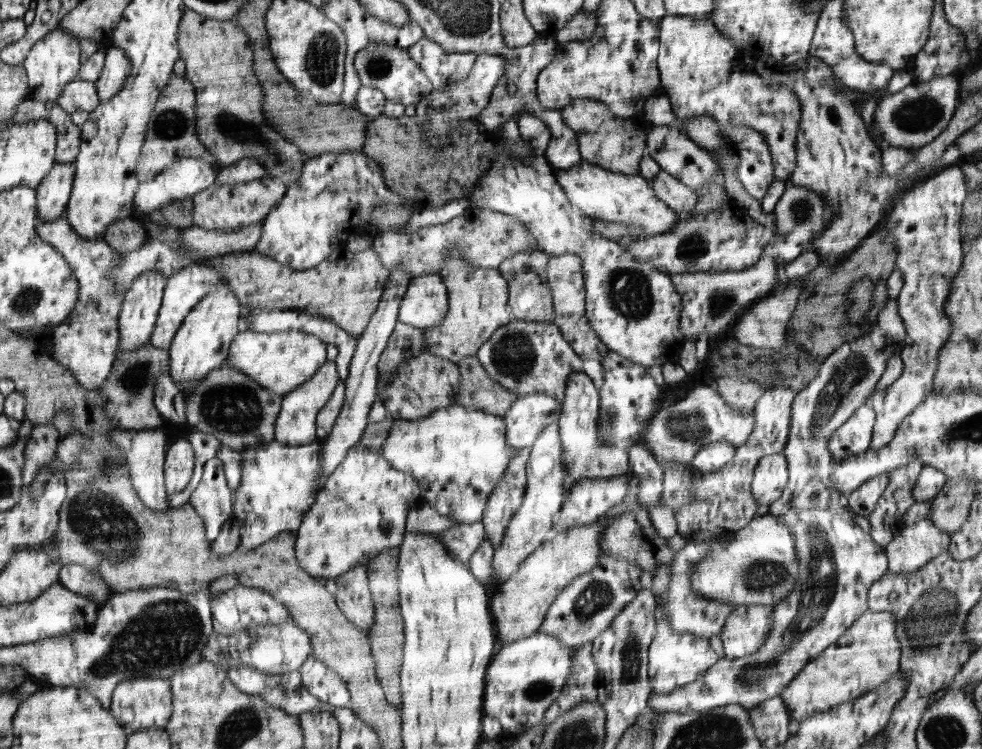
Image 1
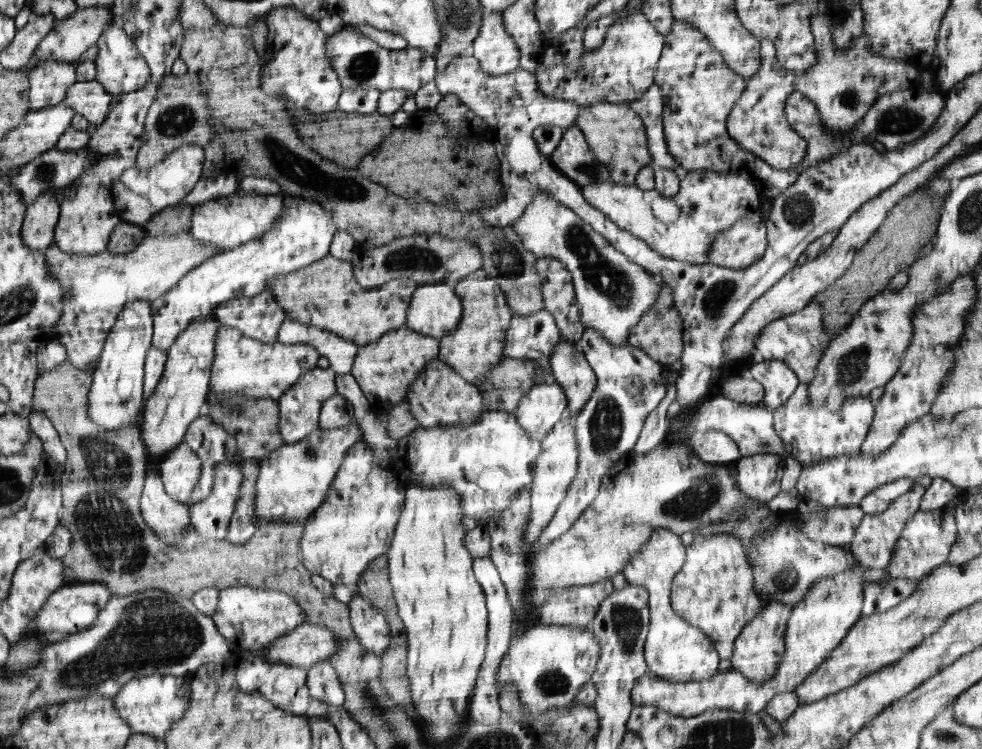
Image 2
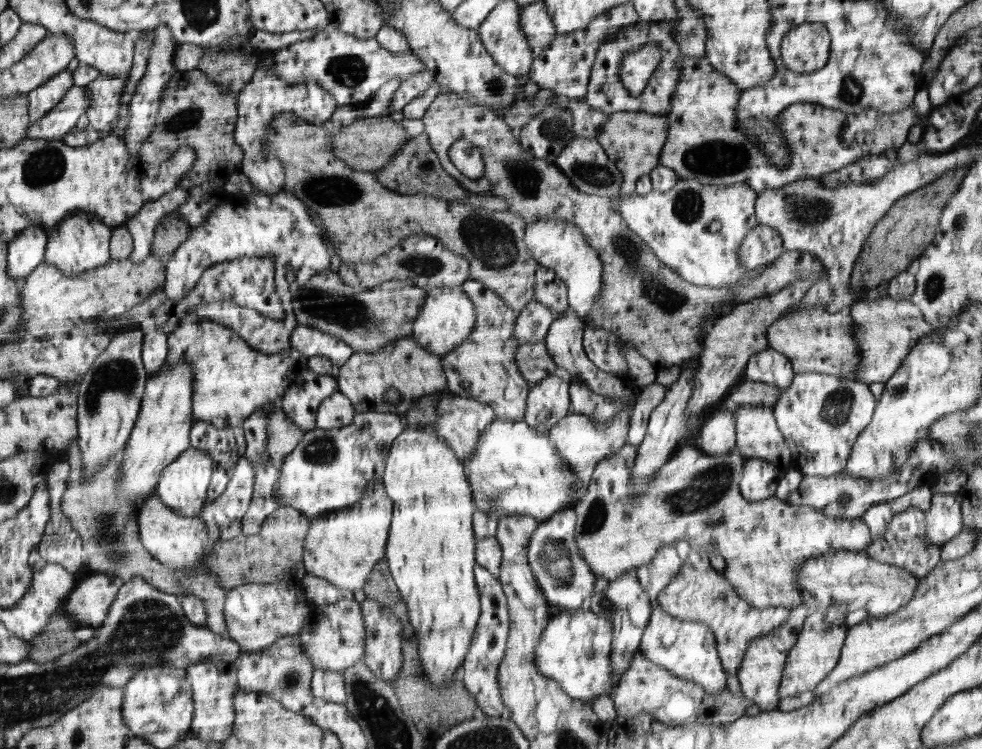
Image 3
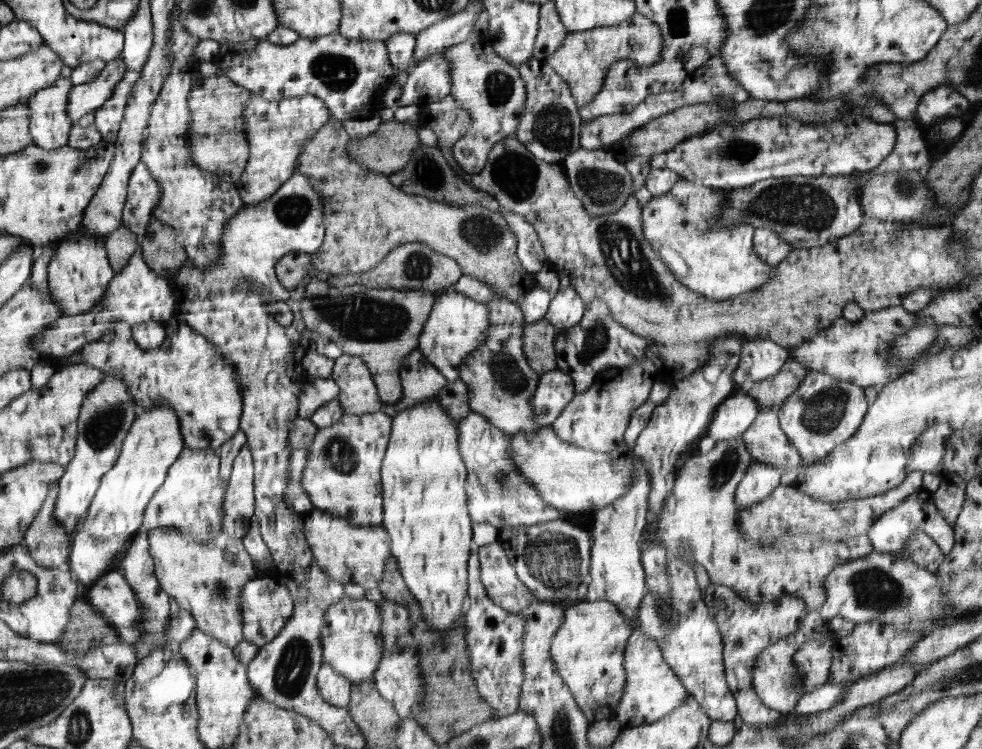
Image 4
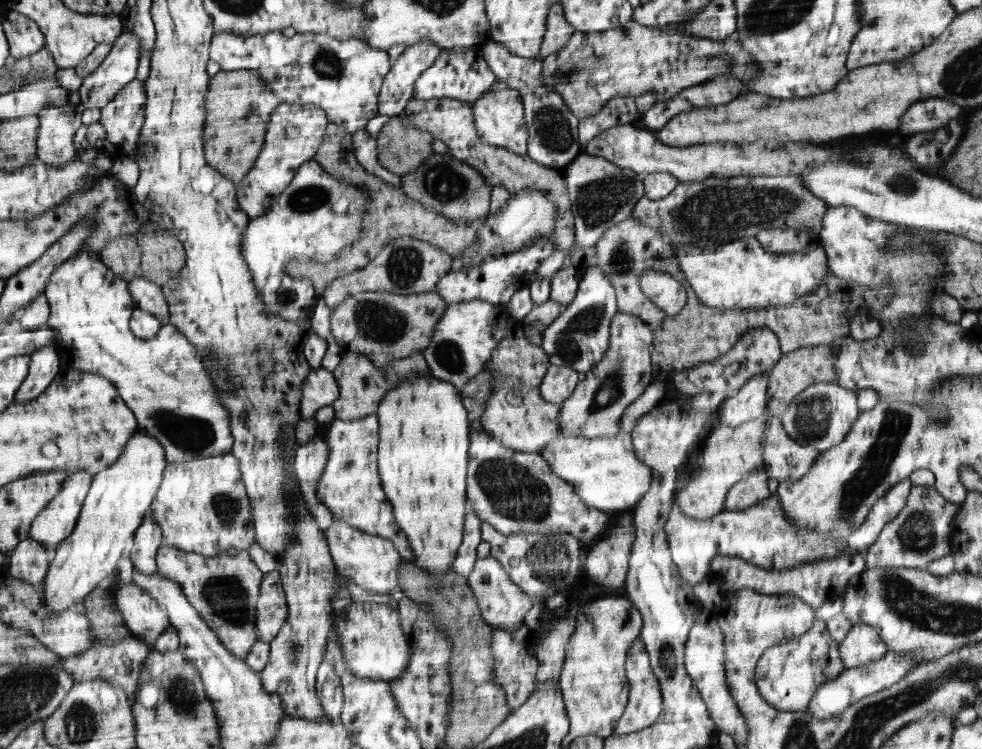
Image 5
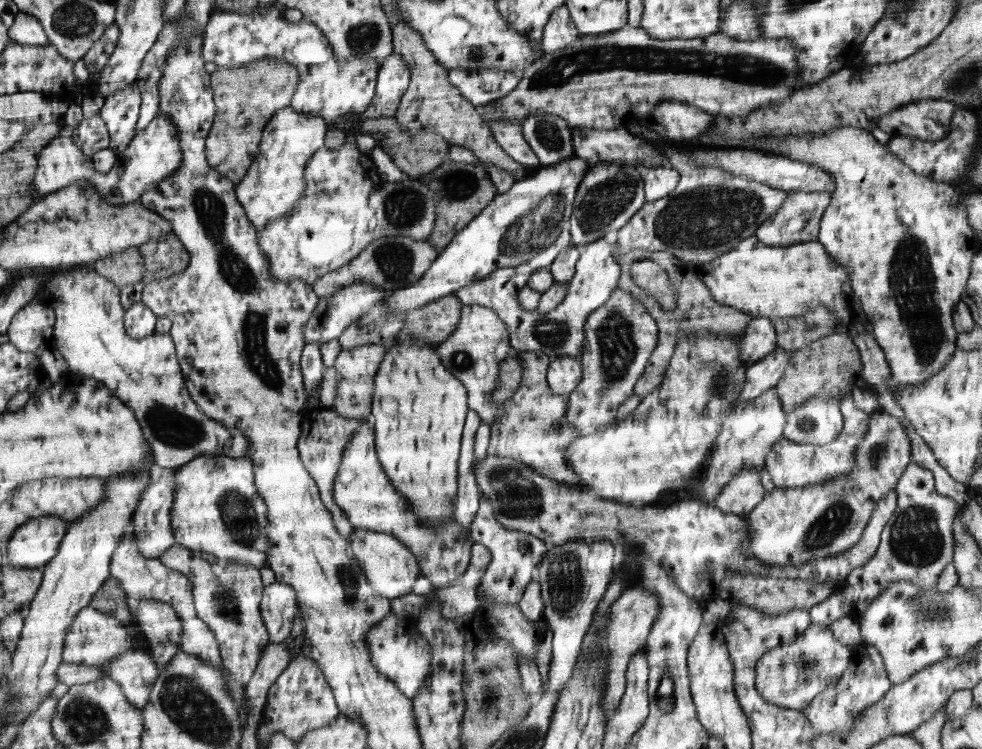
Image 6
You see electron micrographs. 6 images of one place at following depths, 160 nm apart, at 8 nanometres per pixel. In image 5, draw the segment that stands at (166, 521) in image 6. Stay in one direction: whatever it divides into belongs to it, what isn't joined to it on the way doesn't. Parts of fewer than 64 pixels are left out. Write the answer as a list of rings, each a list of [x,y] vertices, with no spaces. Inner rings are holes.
[[[149,513],[144,516],[143,522],[136,528],[129,555],[133,569],[137,569],[144,575],[156,572],[156,552],[163,544],[163,533]]]

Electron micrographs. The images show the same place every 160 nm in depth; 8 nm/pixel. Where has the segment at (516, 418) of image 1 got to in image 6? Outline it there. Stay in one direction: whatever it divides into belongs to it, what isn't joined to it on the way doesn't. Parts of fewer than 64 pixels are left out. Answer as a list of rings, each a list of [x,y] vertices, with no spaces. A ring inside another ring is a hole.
[[[550,358],[546,381],[557,396],[568,396],[583,378],[583,366],[575,358]]]

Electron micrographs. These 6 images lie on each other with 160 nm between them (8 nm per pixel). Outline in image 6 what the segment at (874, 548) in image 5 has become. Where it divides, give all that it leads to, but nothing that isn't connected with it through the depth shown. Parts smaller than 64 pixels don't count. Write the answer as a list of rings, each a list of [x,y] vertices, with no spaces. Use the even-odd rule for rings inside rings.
[[[912,460],[906,462],[894,491],[895,508],[881,529],[875,552],[863,566],[853,569],[847,575],[844,584],[810,608],[810,622],[813,625],[828,626],[843,617],[858,621],[868,602],[879,596],[891,582],[906,580],[919,590],[932,590],[945,565],[952,561],[951,523],[960,505],[952,498],[939,496],[934,489],[931,472]]]

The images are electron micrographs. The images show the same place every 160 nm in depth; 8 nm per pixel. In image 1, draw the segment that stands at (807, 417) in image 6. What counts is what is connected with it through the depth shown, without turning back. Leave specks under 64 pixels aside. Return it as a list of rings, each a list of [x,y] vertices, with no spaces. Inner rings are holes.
[[[867,403],[857,408],[843,424],[832,430],[826,448],[834,460],[840,461],[857,453],[864,453],[872,438],[874,411]]]

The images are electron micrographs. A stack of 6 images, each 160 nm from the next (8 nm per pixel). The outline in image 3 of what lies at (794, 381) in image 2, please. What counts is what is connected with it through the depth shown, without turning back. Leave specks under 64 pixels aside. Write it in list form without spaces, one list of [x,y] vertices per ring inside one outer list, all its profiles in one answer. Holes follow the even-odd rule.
[[[767,348],[749,356],[741,377],[746,381],[775,384],[783,392],[793,380],[793,370],[785,355]]]

